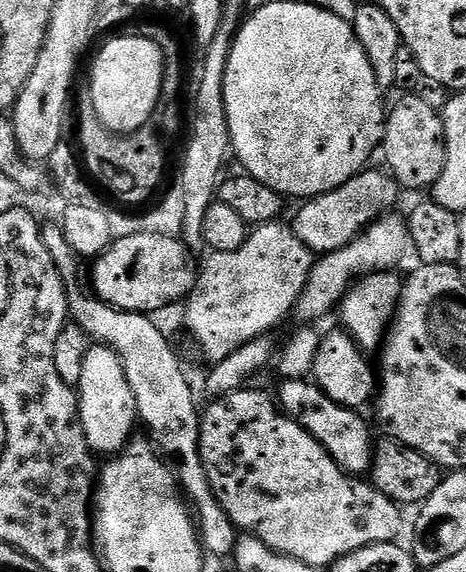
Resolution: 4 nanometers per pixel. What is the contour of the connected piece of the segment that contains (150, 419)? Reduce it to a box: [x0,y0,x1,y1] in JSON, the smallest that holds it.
[67,288,237,556]

